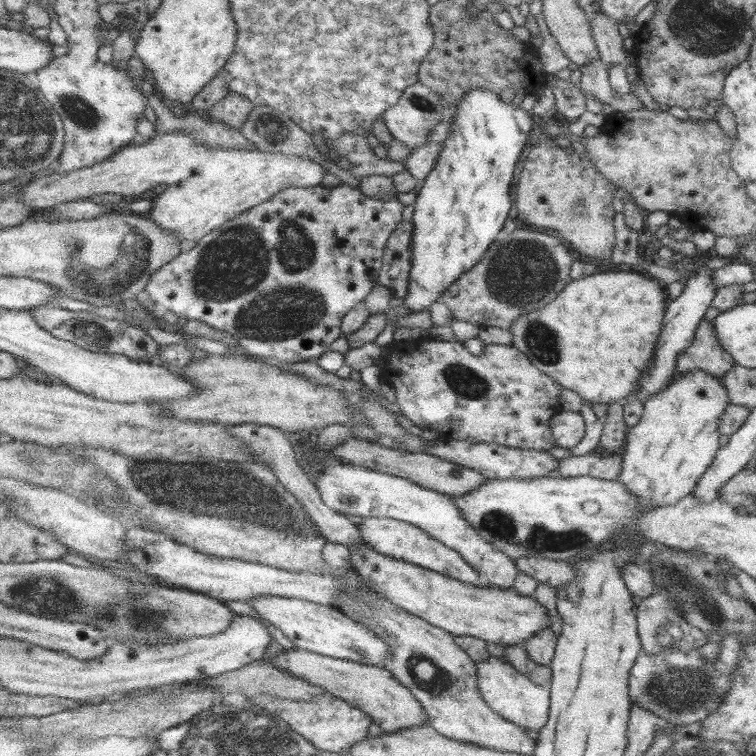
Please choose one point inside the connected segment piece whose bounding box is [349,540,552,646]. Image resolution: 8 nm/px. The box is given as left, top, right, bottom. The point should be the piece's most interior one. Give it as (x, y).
(504, 616)

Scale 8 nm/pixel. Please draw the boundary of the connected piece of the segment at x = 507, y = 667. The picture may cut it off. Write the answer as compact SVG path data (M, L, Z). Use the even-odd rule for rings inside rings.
M496 656L477 662L477 665L479 666L480 692L497 714L534 733L541 732L548 725L552 703L550 687L534 683L518 667Z

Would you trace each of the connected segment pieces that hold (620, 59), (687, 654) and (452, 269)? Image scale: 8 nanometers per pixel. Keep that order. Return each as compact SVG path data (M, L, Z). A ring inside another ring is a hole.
M595 13L590 17L590 21L591 33L595 37L596 46L599 47L601 60L607 65L626 63L630 51L624 48L617 22L602 13Z
M678 646L667 647L653 655L641 652L629 676L628 691L631 692L632 703L672 725L706 721L708 715L720 709L726 693L730 691L727 670L707 663L699 648L682 652Z
M481 86L473 88L458 104L454 119L450 135L444 141L444 152L414 204L413 221L416 232L412 249L415 266L412 270L412 284L405 298L412 312L422 312L442 300L447 289L472 271L494 243L503 236L503 228L506 228L510 212L514 210L512 184L516 178L520 156L530 140L530 134L534 132L534 124L542 123L542 118L530 114L529 110L512 102L503 102L500 94Z

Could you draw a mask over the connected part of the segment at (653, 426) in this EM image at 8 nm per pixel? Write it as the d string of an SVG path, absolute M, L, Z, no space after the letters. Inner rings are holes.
M703 370L679 373L664 388L649 394L642 402L641 418L629 427L621 450L622 470L617 480L637 496L641 513L652 507L670 506L694 491L720 448L719 422L730 402L723 382Z

